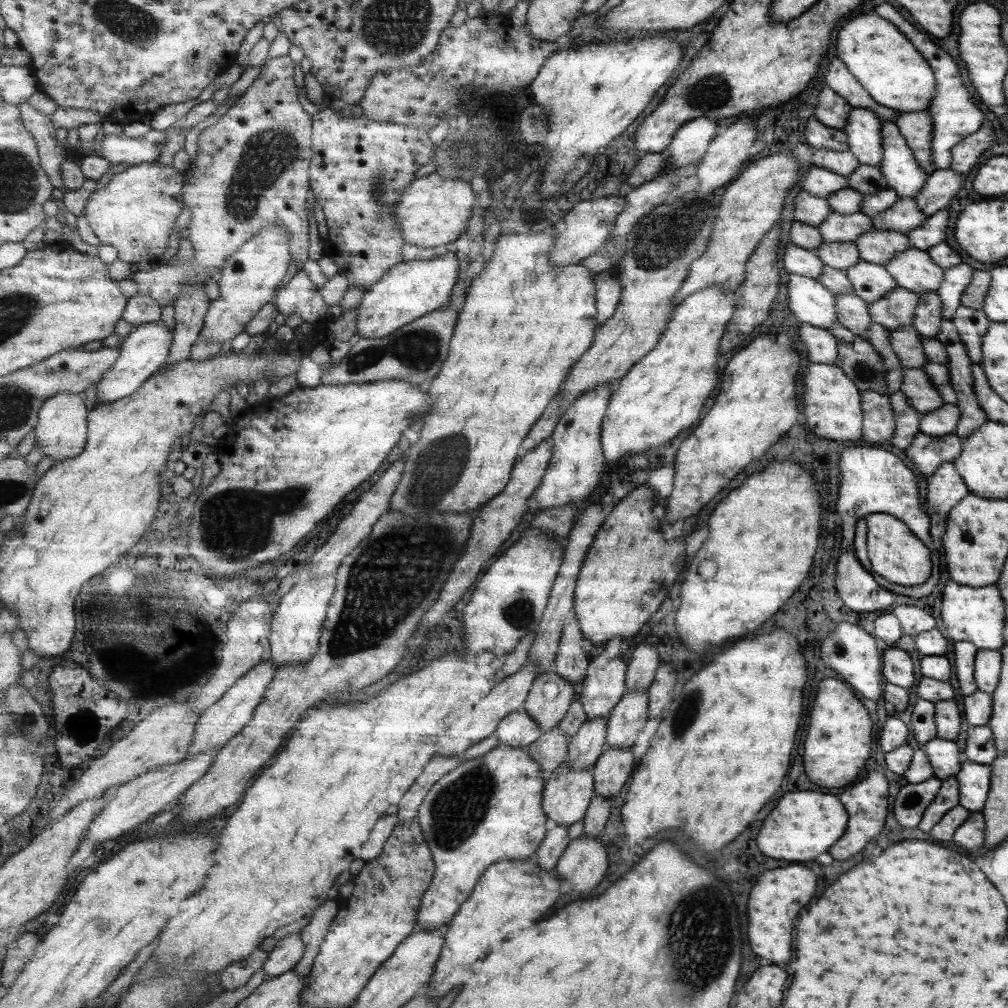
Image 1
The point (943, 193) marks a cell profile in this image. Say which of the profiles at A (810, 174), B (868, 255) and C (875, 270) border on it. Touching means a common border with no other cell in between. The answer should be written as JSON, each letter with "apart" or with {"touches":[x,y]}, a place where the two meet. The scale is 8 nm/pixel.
{"A":"apart","B":"apart","C":"apart"}

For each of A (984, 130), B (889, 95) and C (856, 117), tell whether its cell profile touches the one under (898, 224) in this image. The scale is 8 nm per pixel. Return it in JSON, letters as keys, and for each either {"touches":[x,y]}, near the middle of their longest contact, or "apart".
{"A":"apart","B":"apart","C":"apart"}

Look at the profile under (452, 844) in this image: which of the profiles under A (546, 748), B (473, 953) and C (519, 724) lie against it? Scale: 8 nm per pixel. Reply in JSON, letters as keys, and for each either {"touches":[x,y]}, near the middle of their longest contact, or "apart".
{"A":{"touches":[535,760]},"B":{"touches":[479,877]},"C":{"touches":[511,745]}}

